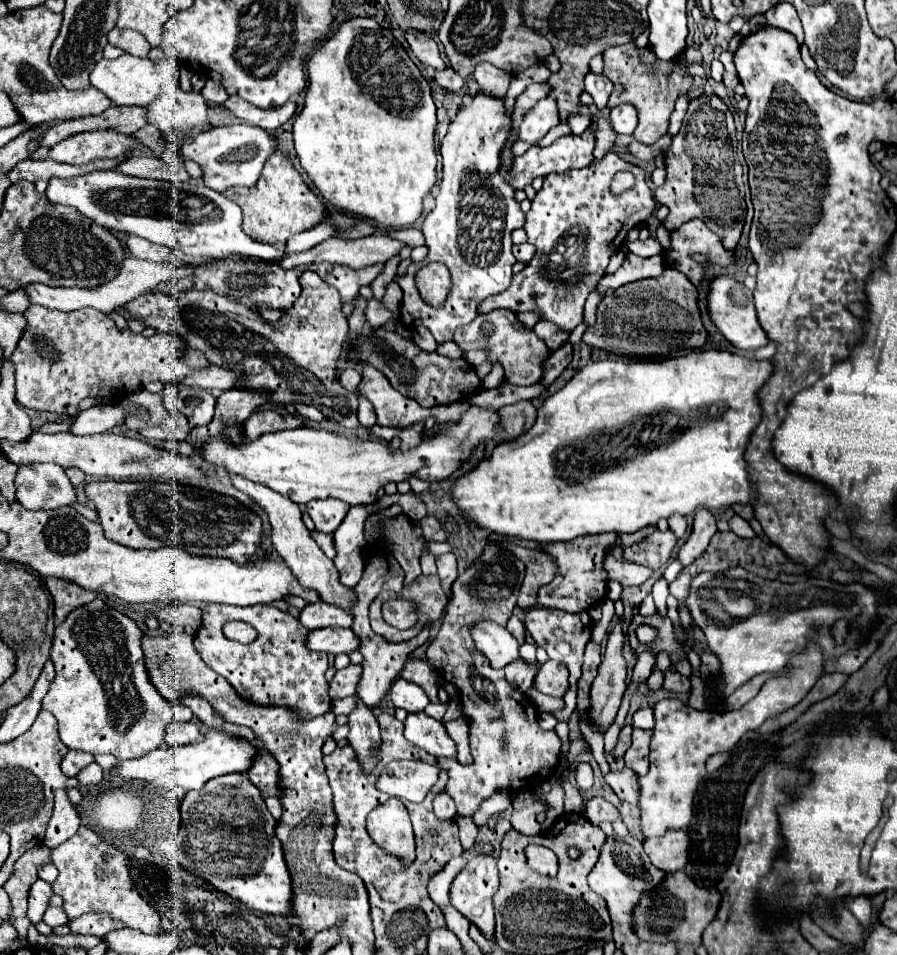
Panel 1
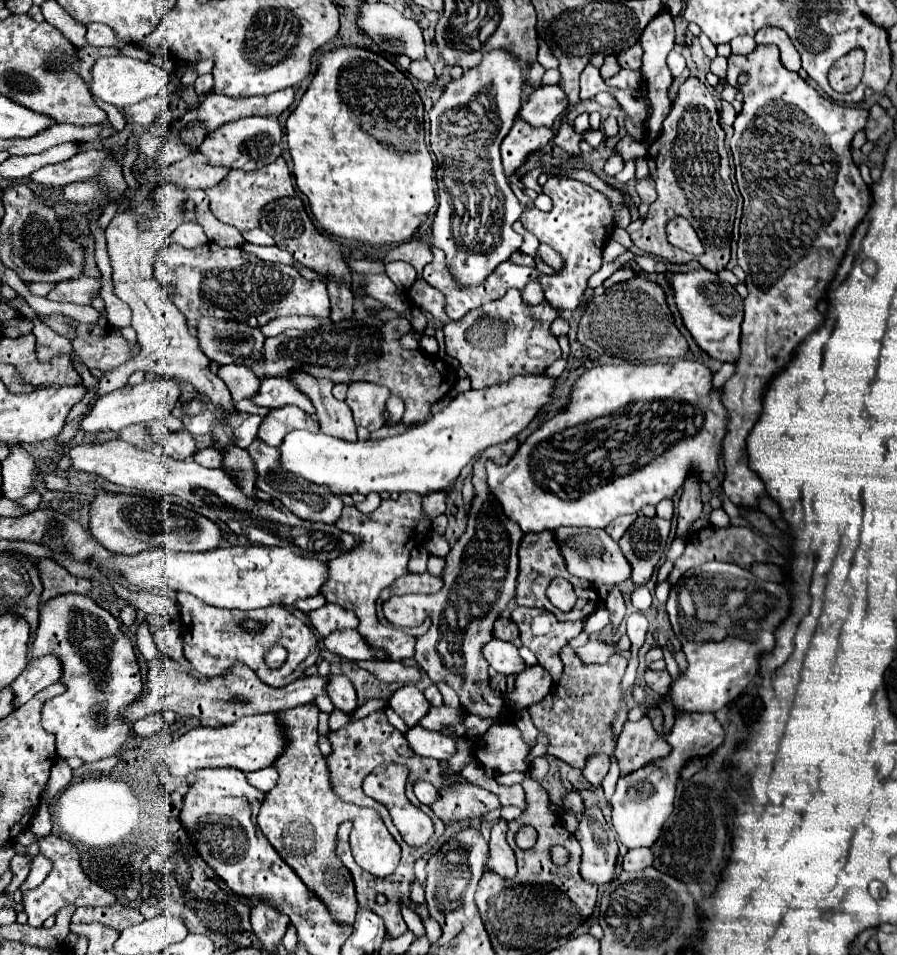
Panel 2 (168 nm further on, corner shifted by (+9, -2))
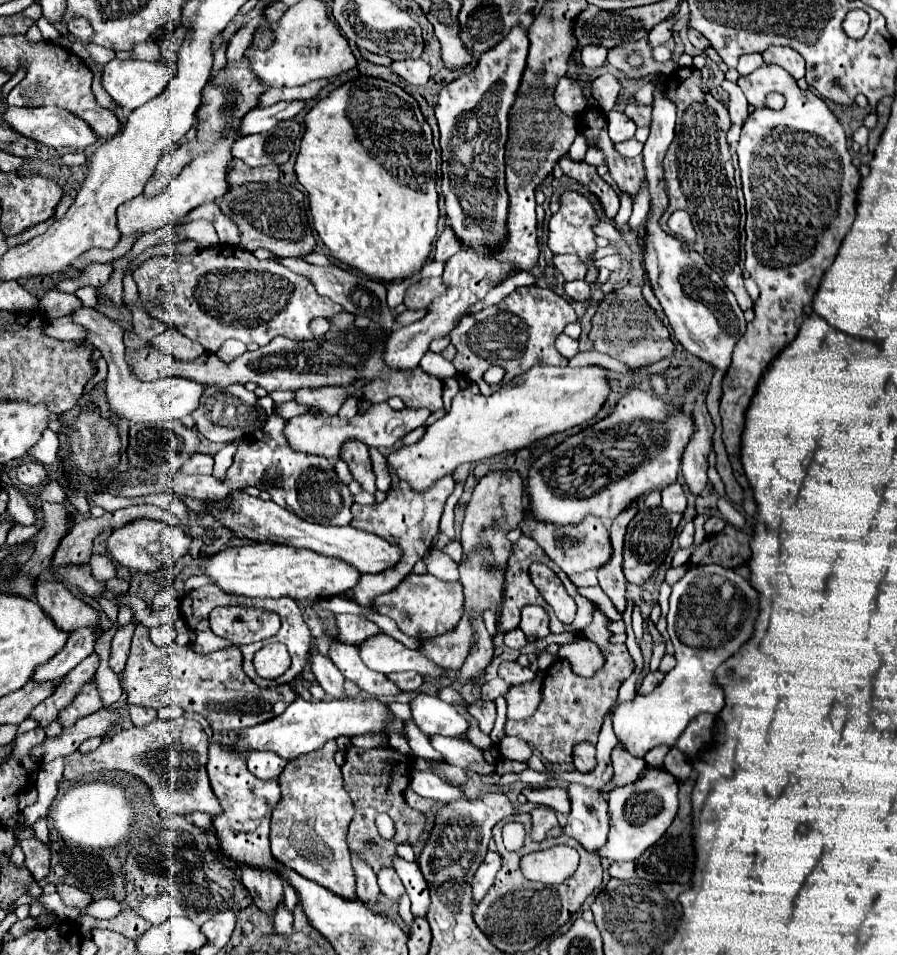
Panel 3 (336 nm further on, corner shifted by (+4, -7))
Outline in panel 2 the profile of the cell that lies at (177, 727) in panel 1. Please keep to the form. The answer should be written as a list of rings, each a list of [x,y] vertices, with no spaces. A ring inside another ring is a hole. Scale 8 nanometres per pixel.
[[[156,713],[156,715],[148,715],[148,717],[144,717],[144,719],[138,719],[138,721],[134,723],[134,733],[136,733],[138,737],[150,739],[150,737],[158,735],[164,727],[166,727],[164,717]]]

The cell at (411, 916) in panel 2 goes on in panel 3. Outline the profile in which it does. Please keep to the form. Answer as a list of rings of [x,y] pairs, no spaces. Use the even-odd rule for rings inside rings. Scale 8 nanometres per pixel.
[[[383,866],[383,868],[377,872],[377,880],[379,880],[381,892],[387,894],[387,896],[393,898],[393,900],[397,900],[397,898],[405,892],[403,882],[399,880],[397,872],[395,872],[393,868],[389,868],[389,866]]]

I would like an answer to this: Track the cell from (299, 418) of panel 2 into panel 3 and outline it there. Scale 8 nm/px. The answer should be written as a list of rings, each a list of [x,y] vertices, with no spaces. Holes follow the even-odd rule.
[[[385,402],[385,404],[369,406],[365,414],[357,414],[351,420],[339,418],[339,416],[327,416],[327,414],[323,414],[323,416],[295,416],[287,422],[285,434],[287,434],[287,440],[293,450],[301,450],[307,454],[321,454],[321,456],[327,456],[329,460],[333,460],[333,458],[339,458],[343,444],[351,442],[351,440],[363,442],[369,448],[393,448],[407,432],[423,426],[423,422],[427,420],[429,414],[431,412],[427,408],[393,410]]]

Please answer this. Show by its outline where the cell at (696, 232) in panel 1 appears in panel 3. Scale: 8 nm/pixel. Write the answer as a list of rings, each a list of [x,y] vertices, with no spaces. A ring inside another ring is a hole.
[[[677,210],[671,214],[669,218],[669,228],[673,234],[681,236],[683,240],[687,242],[693,242],[695,240],[695,230],[693,230],[693,224],[691,224],[691,218],[685,210]]]

